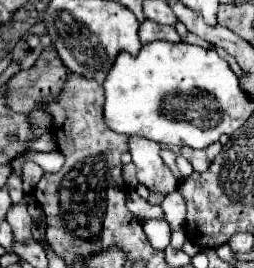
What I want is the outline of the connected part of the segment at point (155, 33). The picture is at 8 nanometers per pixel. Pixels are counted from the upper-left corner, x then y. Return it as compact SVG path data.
M144 20L138 28L138 36L140 42L146 44L150 40L170 40L170 42L180 42L178 32L174 30L174 26L162 26L154 20Z

